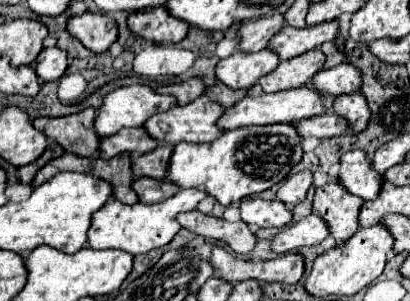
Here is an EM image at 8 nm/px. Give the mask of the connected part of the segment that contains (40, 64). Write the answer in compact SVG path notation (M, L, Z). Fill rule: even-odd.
M45 48L37 60L35 60L35 70L37 70L37 76L43 80L43 82L51 82L51 80L59 80L65 70L67 70L67 52L61 50L61 48Z

